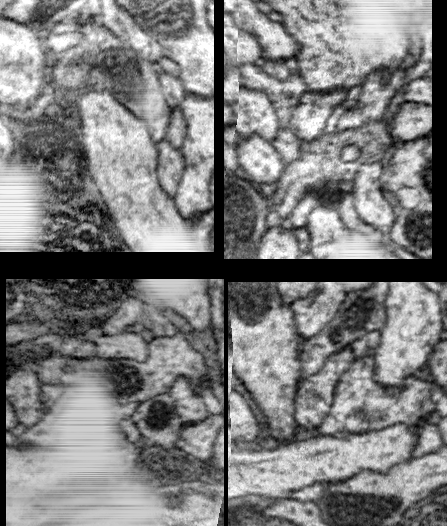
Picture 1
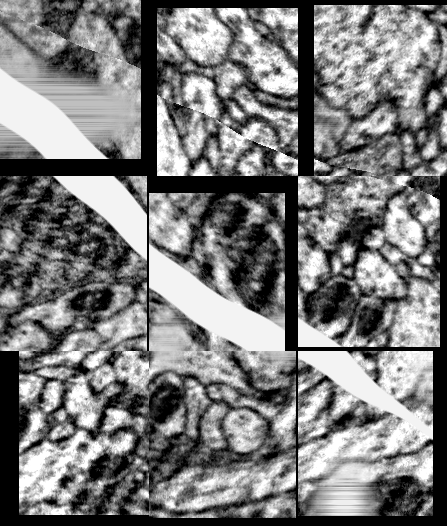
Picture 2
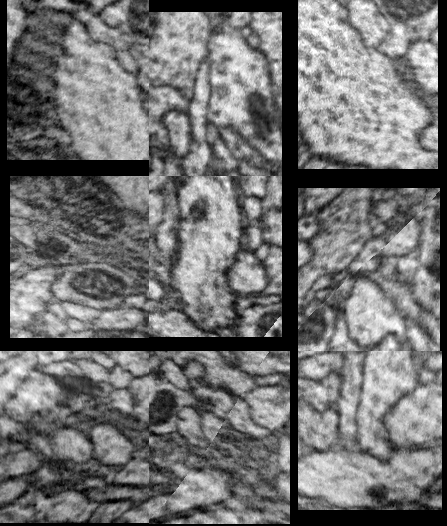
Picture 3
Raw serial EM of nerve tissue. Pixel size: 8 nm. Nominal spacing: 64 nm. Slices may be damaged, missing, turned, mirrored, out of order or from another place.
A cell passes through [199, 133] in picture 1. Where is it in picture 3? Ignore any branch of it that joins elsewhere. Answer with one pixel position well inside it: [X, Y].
[178, 124]

